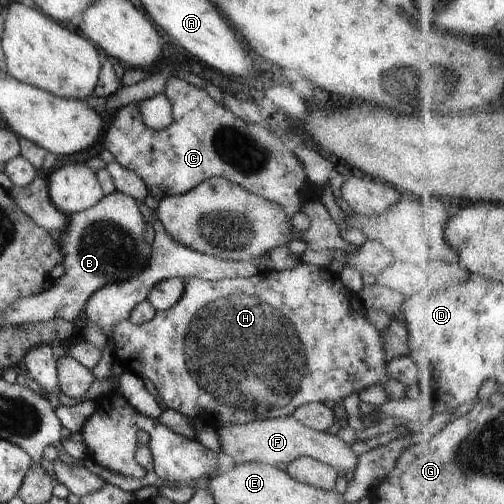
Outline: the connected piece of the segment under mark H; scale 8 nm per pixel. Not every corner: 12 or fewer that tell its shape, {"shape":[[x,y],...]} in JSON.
{"shape":[[304,262],[183,278],[112,361],[215,429],[391,394],[383,338]]}

